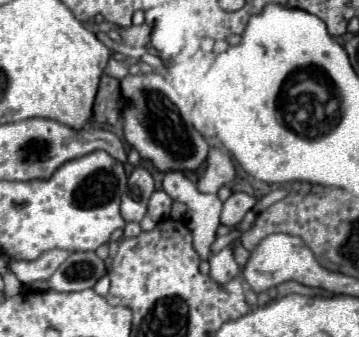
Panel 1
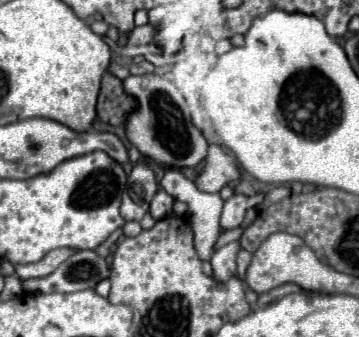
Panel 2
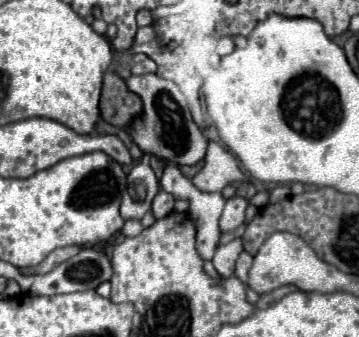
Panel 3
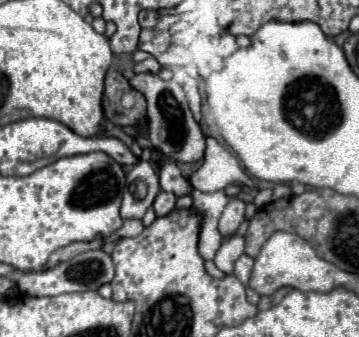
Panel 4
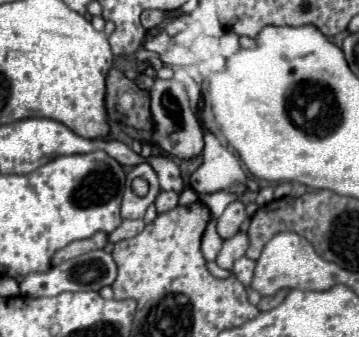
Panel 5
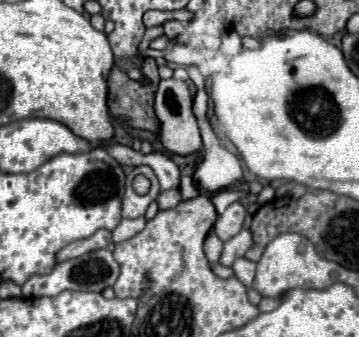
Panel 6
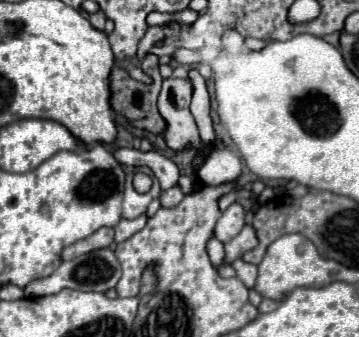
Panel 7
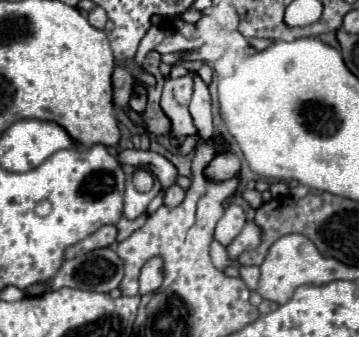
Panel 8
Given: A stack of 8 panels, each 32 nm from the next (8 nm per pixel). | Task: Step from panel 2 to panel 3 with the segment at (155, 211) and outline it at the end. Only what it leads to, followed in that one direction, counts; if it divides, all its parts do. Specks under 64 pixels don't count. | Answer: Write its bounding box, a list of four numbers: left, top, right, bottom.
[152,190,176,218]

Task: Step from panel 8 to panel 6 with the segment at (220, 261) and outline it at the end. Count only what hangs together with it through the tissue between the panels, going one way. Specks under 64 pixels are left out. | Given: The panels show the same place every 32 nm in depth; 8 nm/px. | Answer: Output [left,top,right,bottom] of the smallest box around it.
[204,232,222,264]

